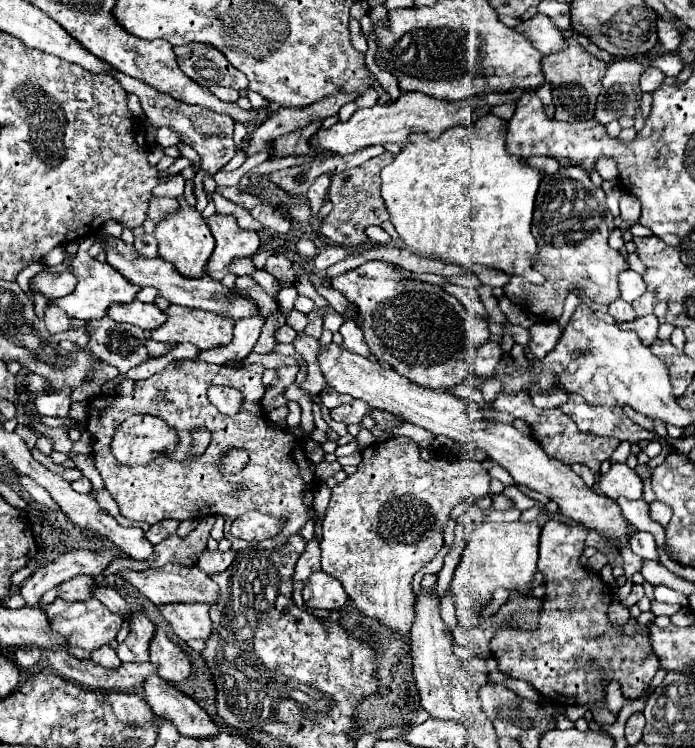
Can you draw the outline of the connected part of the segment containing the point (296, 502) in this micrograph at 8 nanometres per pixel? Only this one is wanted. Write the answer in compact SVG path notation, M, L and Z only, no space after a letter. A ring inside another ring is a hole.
M180 360L180 364L170 362L160 374L154 374L148 380L138 380L136 386L134 386L132 396L96 396L94 400L90 400L90 404L88 404L88 432L94 440L92 456L94 456L94 462L96 462L96 470L100 472L106 490L116 500L122 516L126 516L130 520L142 520L142 522L148 522L148 524L156 524L156 522L166 520L166 518L186 520L186 518L222 516L226 520L224 538L230 540L234 552L240 552L240 550L250 548L250 546L280 550L280 548L284 548L284 544L288 542L290 536L300 532L300 528L310 520L310 506L304 504L304 492L314 488L316 472L314 472L302 444L296 444L296 436L288 430L276 430L266 422L266 416L264 416L264 410L262 410L262 396L266 394L266 386L262 384L262 370L258 370L258 368L260 366L256 366L256 364L246 364L242 368L228 368L228 366L216 366L216 364L198 362L198 360ZM214 384L224 384L224 386L228 384L232 388L238 388L244 394L244 408L238 416L228 418L228 416L220 414L218 408L208 400L208 388L214 386ZM144 412L160 416L176 428L176 432L180 436L178 452L174 454L174 458L160 458L154 464L144 466L144 468L118 466L112 452L110 452L112 434L124 422L126 416L144 414ZM198 428L206 428L212 436L212 442L208 444L206 452L196 458L196 456L190 456L190 440L192 440L192 432L198 430ZM230 450L246 450L250 460L240 472L222 474L220 468L218 468L220 462L222 462L220 456L224 456L224 452L230 452ZM252 508L260 508L262 512L272 512L274 516L284 516L288 520L288 524L284 526L284 532L278 538L266 540L266 542L246 542L246 540L234 538L230 534L230 526L232 526L234 518L238 518L240 512L252 510Z

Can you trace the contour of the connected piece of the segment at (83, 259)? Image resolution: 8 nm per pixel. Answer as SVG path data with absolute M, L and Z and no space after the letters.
M90 236L79 240L78 254L76 254L76 258L70 264L70 270L72 270L72 274L78 280L76 288L68 296L54 300L54 306L62 308L68 318L76 318L76 320L84 320L84 322L94 320L94 318L104 318L106 310L108 310L108 306L112 302L128 304L128 302L134 300L136 292L140 290L134 284L128 284L128 280L124 280L124 276L120 276L120 272L116 272L110 264L98 262L96 258L92 258L88 254L88 250L94 244L95 239L94 236Z

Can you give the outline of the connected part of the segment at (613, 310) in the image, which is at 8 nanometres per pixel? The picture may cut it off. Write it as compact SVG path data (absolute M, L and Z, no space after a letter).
M616 300L608 306L608 312L616 318L616 322L628 322L628 320L634 320L636 318L636 312L632 308L632 304L624 302L624 300Z

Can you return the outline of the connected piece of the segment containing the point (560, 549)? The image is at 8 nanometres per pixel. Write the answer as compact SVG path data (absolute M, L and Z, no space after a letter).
M548 520L540 534L540 560L538 570L544 574L546 596L540 606L538 614L538 628L536 630L520 630L512 622L502 620L494 638L490 640L492 658L498 662L498 670L510 678L520 678L532 684L540 696L550 698L554 706L588 706L596 722L614 724L616 714L608 710L608 706L596 706L598 702L606 704L606 688L612 680L616 680L622 688L622 696L630 702L648 696L650 682L660 670L660 662L652 652L650 638L646 626L640 626L636 618L630 618L626 626L614 626L608 620L608 606L614 600L612 588L594 572L580 566L580 556L584 554L584 540L588 536L588 528L578 522L560 522Z

